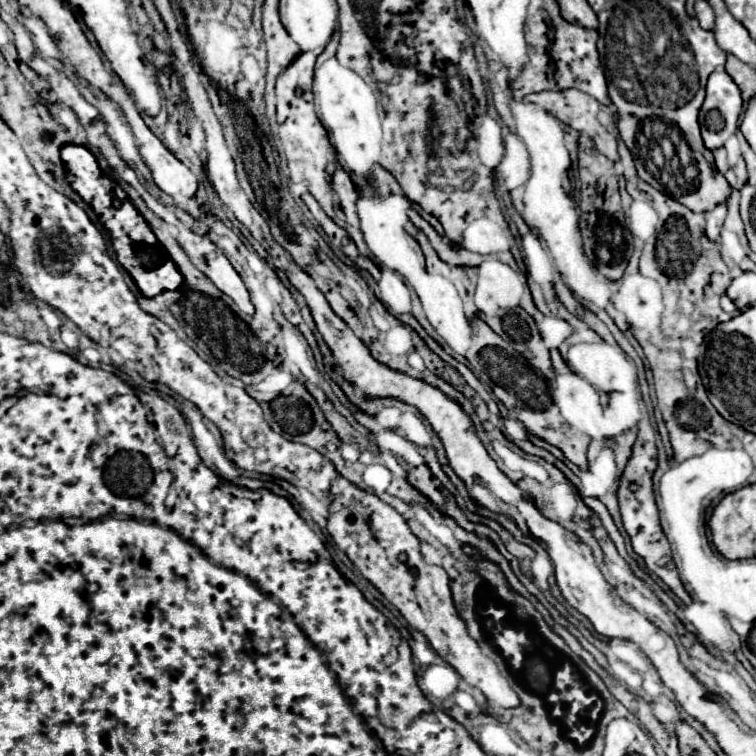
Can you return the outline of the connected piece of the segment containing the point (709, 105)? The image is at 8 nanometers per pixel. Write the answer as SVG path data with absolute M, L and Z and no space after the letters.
M716 69L710 77L708 77L708 85L706 85L706 101L702 105L702 113L700 113L700 129L702 129L702 139L706 143L708 149L718 149L726 143L726 139L738 129L738 117L742 113L742 93L740 87L734 83L734 79L728 75L726 69Z

